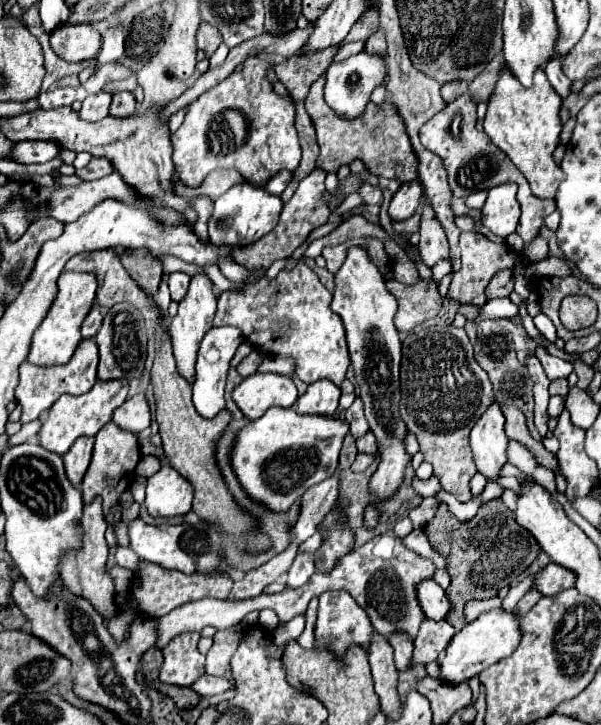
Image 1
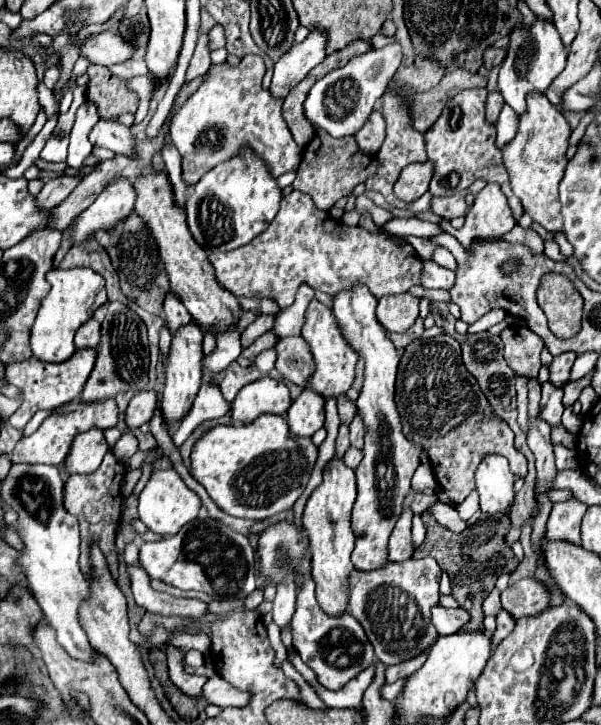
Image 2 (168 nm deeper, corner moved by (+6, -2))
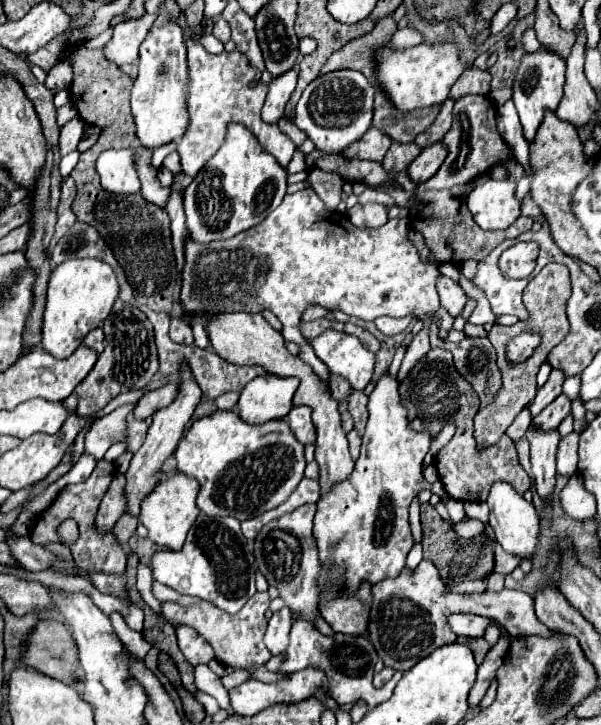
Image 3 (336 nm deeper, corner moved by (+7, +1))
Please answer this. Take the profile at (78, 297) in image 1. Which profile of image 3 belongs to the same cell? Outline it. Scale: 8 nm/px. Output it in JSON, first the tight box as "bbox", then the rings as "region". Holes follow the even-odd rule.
{"bbox":[40,258,118,358],"region":[[[82,258],[68,260],[56,266],[48,280],[44,322],[42,322],[42,342],[40,348],[56,358],[68,358],[82,342],[82,338],[98,328],[104,318],[108,318],[112,304],[118,296],[118,282],[112,268],[100,260]]]}

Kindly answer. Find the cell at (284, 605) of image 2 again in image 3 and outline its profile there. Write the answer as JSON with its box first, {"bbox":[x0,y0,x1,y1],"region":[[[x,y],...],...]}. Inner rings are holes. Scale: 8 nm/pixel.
{"bbox":[264,606,292,654],"region":[[[284,606],[268,620],[268,630],[264,636],[264,642],[272,654],[280,654],[288,648],[288,634],[292,628],[290,610]]]}

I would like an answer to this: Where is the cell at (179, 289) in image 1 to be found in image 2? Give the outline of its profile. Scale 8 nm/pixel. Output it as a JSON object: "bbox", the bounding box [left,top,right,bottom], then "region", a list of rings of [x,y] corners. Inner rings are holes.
{"bbox":[163,293,191,333],"region":[[[175,293],[167,295],[167,299],[163,303],[163,311],[165,311],[165,321],[167,321],[167,327],[169,327],[171,333],[175,333],[179,327],[191,323],[189,311],[181,305],[181,301]]]}

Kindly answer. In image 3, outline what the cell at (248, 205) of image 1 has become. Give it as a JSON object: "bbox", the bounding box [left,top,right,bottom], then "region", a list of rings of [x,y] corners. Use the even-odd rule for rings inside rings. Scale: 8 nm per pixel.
{"bbox":[184,124,286,242],"region":[[[230,124],[216,156],[196,174],[184,192],[186,228],[194,242],[228,240],[260,224],[276,210],[286,194],[286,170],[272,154],[262,150],[258,140],[240,124]]]}

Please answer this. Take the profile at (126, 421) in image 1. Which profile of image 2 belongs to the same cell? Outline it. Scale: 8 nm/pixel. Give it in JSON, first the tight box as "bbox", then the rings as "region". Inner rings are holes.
{"bbox":[125,391,159,429],"region":[[[139,391],[127,407],[125,423],[129,429],[139,429],[143,423],[149,423],[153,417],[153,411],[159,403],[157,391]]]}

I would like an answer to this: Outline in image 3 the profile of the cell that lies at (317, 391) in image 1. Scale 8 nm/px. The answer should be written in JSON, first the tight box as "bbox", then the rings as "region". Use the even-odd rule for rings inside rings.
{"bbox":[288,406,316,444],"region":[[[294,406],[288,412],[288,422],[294,436],[304,444],[314,444],[316,440],[316,426],[312,422],[312,410],[308,406]]]}

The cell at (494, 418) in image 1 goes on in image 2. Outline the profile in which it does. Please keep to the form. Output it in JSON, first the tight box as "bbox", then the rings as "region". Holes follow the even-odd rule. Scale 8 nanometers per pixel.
{"bbox":[475,455,515,517],"region":[[[487,455],[481,461],[475,479],[483,513],[495,517],[511,509],[515,501],[515,489],[513,489],[515,475],[511,473],[505,457]]]}

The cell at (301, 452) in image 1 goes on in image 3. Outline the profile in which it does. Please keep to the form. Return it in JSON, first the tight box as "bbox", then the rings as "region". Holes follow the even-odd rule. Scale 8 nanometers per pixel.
{"bbox":[176,410,304,520],"region":[[[218,410],[210,416],[196,420],[188,434],[180,440],[176,448],[178,470],[200,482],[198,508],[212,516],[234,516],[238,520],[248,520],[260,516],[288,500],[304,478],[304,444],[298,442],[286,420],[270,420],[264,424],[246,424],[236,412]]]}

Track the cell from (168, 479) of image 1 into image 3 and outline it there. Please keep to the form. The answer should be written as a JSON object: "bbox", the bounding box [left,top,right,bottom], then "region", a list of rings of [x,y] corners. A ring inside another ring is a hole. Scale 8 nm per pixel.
{"bbox":[140,472,200,550],"region":[[[176,472],[174,476],[162,480],[154,486],[152,494],[142,500],[140,504],[140,522],[148,528],[148,538],[160,546],[166,546],[170,550],[180,550],[186,538],[186,532],[198,518],[200,510],[196,506],[196,494],[198,494],[198,482],[194,478],[188,478],[182,472]]]}

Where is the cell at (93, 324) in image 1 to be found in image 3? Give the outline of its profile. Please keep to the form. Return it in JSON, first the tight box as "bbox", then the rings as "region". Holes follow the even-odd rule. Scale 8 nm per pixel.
{"bbox":[82,328,104,352],"region":[[[100,328],[88,332],[82,344],[88,346],[88,348],[92,348],[92,350],[96,350],[96,352],[102,352],[104,350],[104,332]]]}

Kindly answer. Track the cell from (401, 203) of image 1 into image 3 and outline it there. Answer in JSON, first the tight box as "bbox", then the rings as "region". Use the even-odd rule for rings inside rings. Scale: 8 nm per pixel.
{"bbox":[408,142,446,184],"region":[[[436,142],[436,144],[432,144],[432,146],[428,146],[428,148],[424,148],[422,150],[422,154],[408,166],[408,176],[410,176],[410,180],[414,182],[414,184],[422,184],[422,182],[426,182],[426,180],[430,180],[436,172],[438,172],[438,168],[442,166],[442,162],[444,162],[444,158],[446,158],[446,150],[444,150],[444,146],[440,144],[440,142]]]}

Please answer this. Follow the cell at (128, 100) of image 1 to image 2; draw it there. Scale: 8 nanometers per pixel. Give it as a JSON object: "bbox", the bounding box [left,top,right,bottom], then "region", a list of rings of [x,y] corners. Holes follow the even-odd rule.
{"bbox":[89,119,137,159],"region":[[[115,119],[111,121],[97,121],[93,129],[89,131],[89,141],[97,147],[107,147],[119,155],[137,159],[135,151],[135,137],[129,131],[129,127],[117,123]]]}

